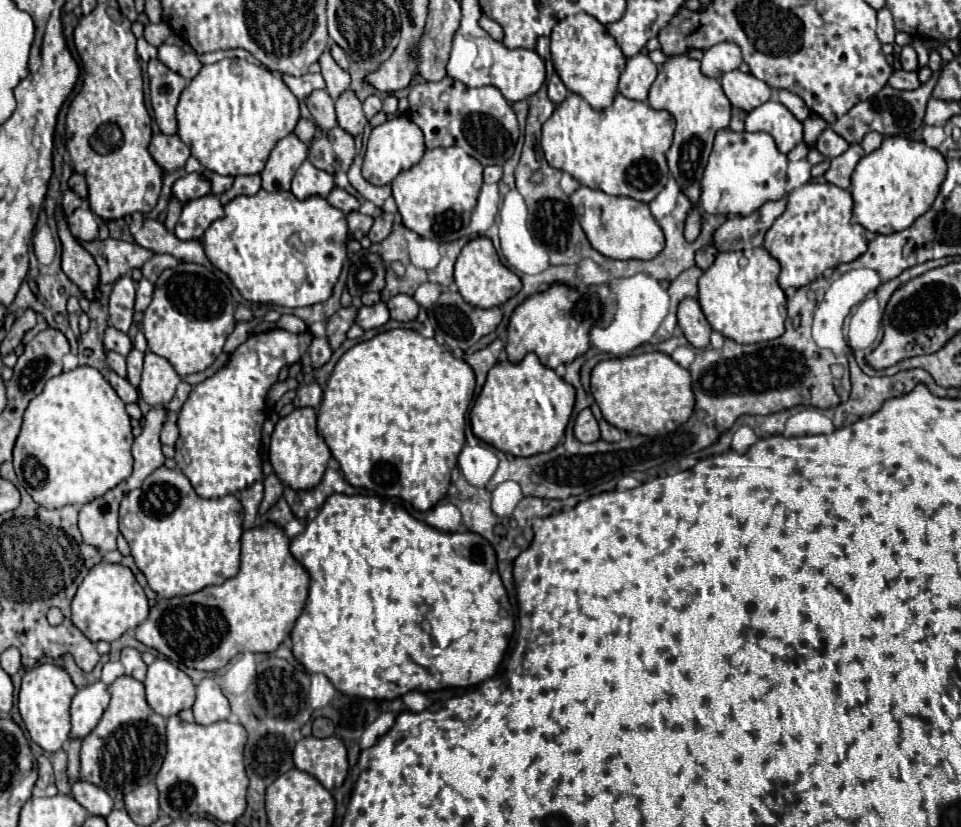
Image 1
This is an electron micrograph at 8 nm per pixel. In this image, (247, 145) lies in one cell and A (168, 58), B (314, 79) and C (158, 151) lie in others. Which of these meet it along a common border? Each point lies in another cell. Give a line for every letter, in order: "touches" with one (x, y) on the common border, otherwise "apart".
A: touches (196, 74)
B: touches (289, 88)
C: touches (184, 143)

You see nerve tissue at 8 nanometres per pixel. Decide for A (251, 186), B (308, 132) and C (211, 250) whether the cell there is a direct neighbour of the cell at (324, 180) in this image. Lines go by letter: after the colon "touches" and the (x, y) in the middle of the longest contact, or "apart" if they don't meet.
A: apart
B: apart
C: touches (307, 197)

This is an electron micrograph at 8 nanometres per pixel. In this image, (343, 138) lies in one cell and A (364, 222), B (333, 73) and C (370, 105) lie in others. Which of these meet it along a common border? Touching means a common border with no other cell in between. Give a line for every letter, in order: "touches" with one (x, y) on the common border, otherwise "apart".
A: apart
B: apart
C: apart

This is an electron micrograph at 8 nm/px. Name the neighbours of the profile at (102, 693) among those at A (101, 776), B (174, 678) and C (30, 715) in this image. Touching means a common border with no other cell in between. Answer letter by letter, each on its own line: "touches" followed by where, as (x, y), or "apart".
A: touches (102, 714)
B: apart
C: touches (70, 714)

